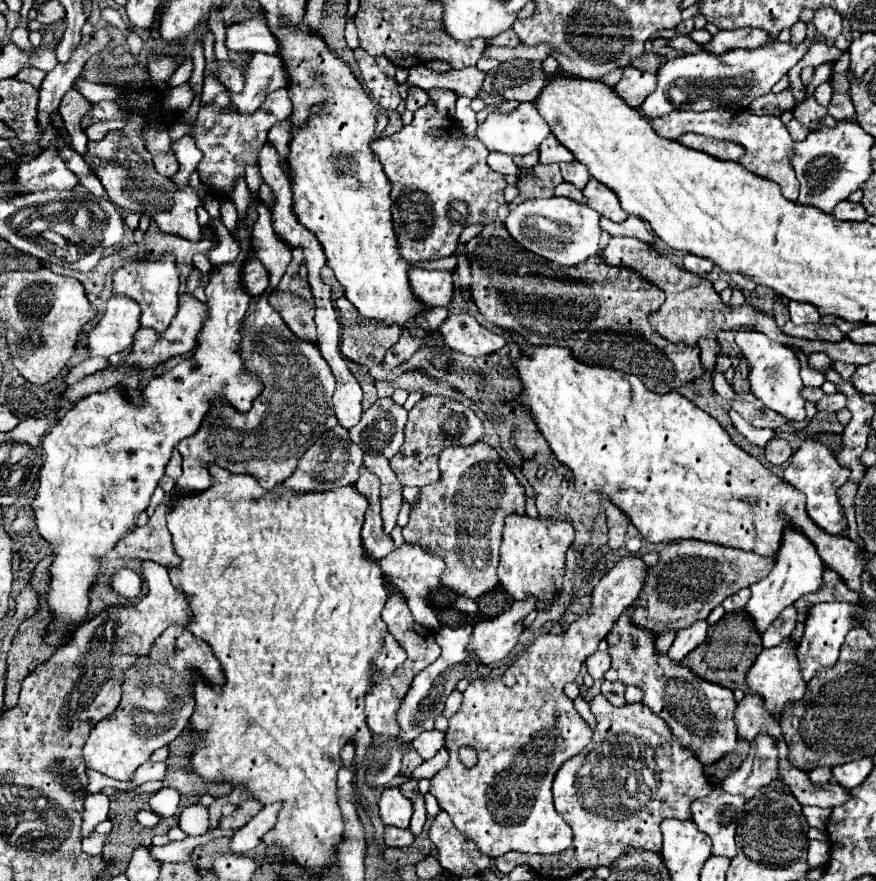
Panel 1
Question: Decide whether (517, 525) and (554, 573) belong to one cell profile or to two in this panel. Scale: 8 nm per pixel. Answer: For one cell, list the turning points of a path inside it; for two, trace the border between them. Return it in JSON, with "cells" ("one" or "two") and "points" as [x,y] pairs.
{"cells":"one","points":[[544,572]]}

